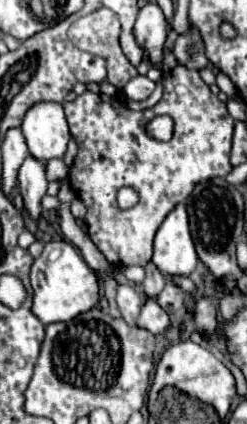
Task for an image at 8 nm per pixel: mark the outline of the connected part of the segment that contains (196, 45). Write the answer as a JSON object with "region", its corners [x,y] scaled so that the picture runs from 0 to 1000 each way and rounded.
{"region":[[[765,66],[757,80],[725,85],[700,113],[700,127],[717,132],[717,146],[781,160],[781,165],[814,165],[838,156],[838,132],[822,118],[822,94],[806,90],[806,75],[789,66]]]}

